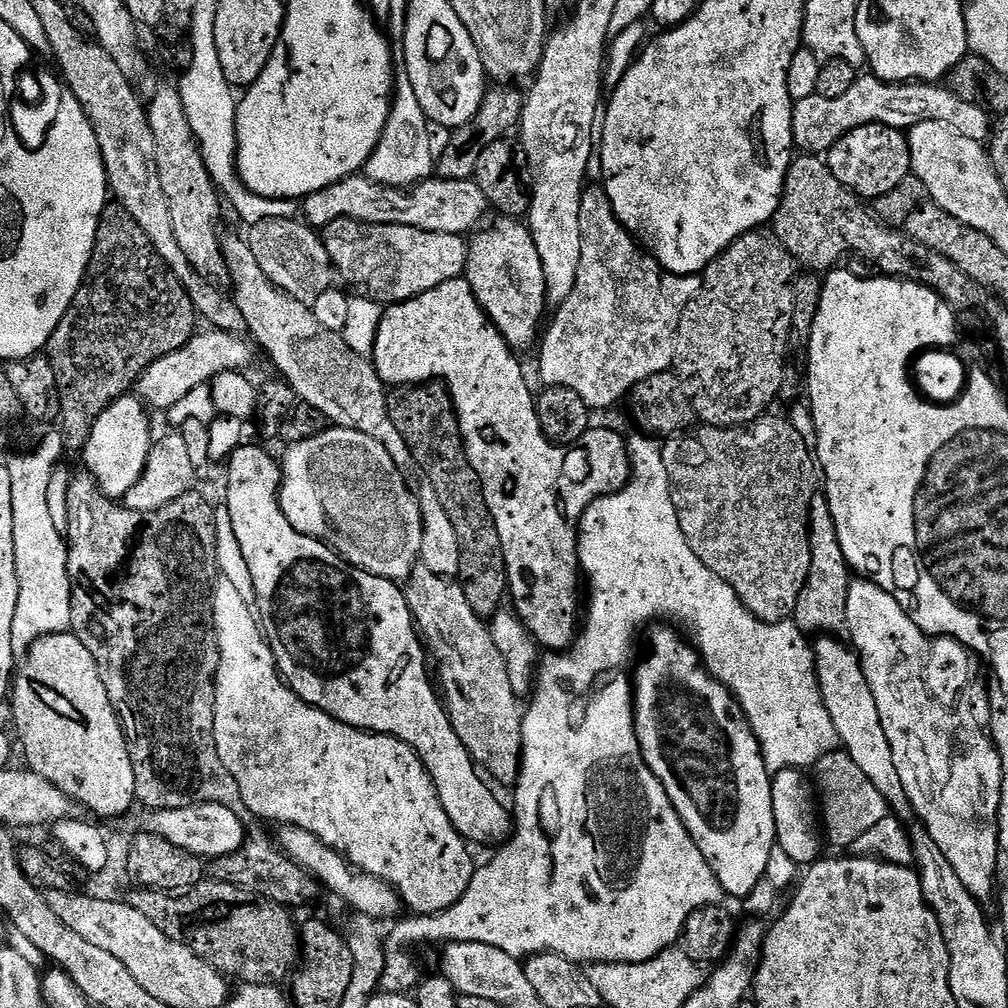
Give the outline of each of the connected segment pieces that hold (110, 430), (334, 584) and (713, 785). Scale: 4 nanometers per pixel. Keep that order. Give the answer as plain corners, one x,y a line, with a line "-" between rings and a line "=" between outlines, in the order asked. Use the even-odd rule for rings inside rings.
132,398
127,402
112,404
97,418
96,425
84,442
82,457
84,456
83,467
103,490
104,495
123,498
130,486
134,486
134,482
142,478
142,470
154,443
148,415
150,412
144,401
-
128,402
129,404
124,404
=
244,442
234,449
226,461
226,467
226,505
233,523
234,537
241,547
242,558
246,558
246,565
249,566
256,591
254,608
284,683
310,706
351,728
392,736
413,748
430,774
438,790
442,810
446,810
454,830
458,830
458,834
472,846
499,846
505,843
514,827
513,813
508,813
500,805
499,798
484,785
485,777
478,771
466,746
462,746
458,734
454,734
448,710
442,705
433,681
432,684
428,681
430,668
424,665
426,648
412,619
404,588
397,581
371,576
369,572
356,568
323,539
302,534
289,522
280,505
282,468
277,457
275,460
258,445
=
656,626
653,628
656,629
653,630
652,637
648,640
649,656
641,664
639,661
634,668
634,711
636,713
636,733
638,734
640,749
644,755
646,766
650,766
652,773
662,782
668,800
672,804
672,809
676,811
678,818
682,818
686,830
692,835
692,841
698,846
701,857
712,867
712,874
716,877
717,885
727,895
729,892
732,896
743,898
751,894
754,886
758,886
758,882
769,875
768,863
772,860
772,848
774,852
777,847
774,802
772,801
772,776
764,761
758,738
749,726
748,719
744,717
744,712
740,709
740,703
735,700
728,687
712,679
711,674
701,661
699,652
691,643
684,644
683,638
679,636
681,633
675,627

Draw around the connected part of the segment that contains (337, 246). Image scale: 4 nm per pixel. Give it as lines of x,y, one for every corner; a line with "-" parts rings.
335,220
323,229
322,239
335,275
339,279
341,276
355,295
385,306
412,300
434,290
434,286
442,286
442,282
461,279
468,265
468,240
465,237
434,234
414,226

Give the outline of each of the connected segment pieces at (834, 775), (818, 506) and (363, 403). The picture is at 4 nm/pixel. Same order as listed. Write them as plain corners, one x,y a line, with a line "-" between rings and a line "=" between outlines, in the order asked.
837,750
826,754
814,766
814,788
818,793
818,812
822,817
822,836
825,841
828,840
836,848
851,849
854,842
858,842
858,838
862,838
862,834
866,834
866,830
871,830
873,826
878,826
878,822
882,822
882,818
890,815
890,809
886,798
882,798
882,794
878,794
878,790
870,783
870,778
866,778
866,774
862,774
862,770
854,763
854,758
850,758
848,753
843,750
=
824,494
813,495
808,515
808,537
810,538
810,574
802,594
798,594
795,622
805,634
836,634
845,627
846,598
854,579
854,573
842,554
842,542
838,542
838,530
830,514
828,497
=
225,235
220,241
224,251
224,264
228,268
227,279
232,280
230,295
235,300
242,318
246,318
247,335
272,359
279,375
287,380
303,403
322,410
322,414
338,428
358,430
374,442
386,446
386,454
394,458
398,471
411,473
416,468
416,459
412,456
406,438
398,434
398,426
388,417
388,398
386,385
376,373
367,356
354,354
346,346
343,335
326,330
318,318
314,318
311,307
298,298
290,298
281,288
275,288
266,278
254,250
250,250
243,235

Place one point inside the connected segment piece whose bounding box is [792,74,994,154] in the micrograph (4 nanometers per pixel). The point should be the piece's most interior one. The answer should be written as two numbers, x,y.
819,123

